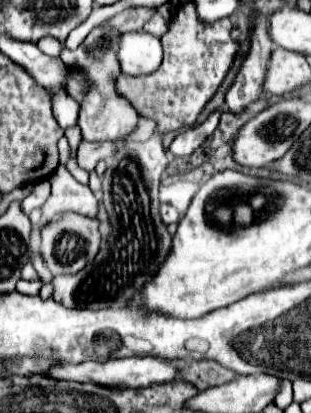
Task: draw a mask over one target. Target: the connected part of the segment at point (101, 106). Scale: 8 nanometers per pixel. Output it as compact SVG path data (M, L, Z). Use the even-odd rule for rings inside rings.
M95 27L75 51L69 51L67 47L63 47L61 59L65 65L73 65L73 67L79 65L89 75L89 83L93 85L93 89L85 95L85 101L81 103L81 111L79 111L79 127L81 127L83 139L113 141L113 143L117 143L117 147L121 147L121 143L137 129L139 115L129 105L127 99L123 99L115 93L113 79L115 79L115 73L121 71L119 61L117 61L117 47L119 47L119 35L115 31Z

